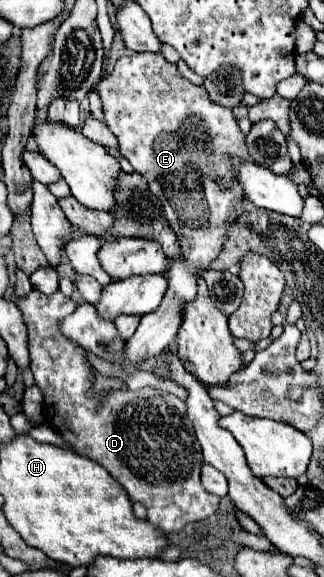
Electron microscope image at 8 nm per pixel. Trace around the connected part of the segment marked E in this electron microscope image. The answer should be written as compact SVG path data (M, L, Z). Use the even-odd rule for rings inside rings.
M136 53L118 59L114 63L114 71L104 81L100 81L96 89L102 99L102 109L104 109L108 129L120 141L120 153L132 163L132 167L142 177L146 177L150 193L162 201L164 217L180 241L180 261L176 261L166 275L168 291L160 307L142 317L136 333L126 343L122 369L136 371L138 361L160 353L176 339L184 315L182 309L190 301L194 301L194 295L198 293L198 283L196 283L198 277L202 277L208 265L218 257L228 237L228 229L244 213L242 207L244 189L238 183L234 165L240 161L254 163L254 159L248 153L246 135L240 131L236 119L232 117L232 111L210 101L204 87L192 85L188 79L180 75L176 65L170 65L158 53Z

